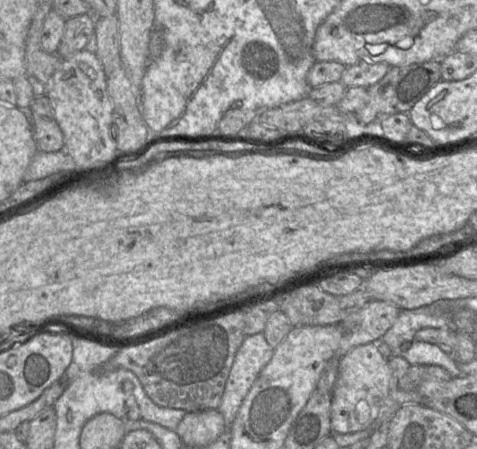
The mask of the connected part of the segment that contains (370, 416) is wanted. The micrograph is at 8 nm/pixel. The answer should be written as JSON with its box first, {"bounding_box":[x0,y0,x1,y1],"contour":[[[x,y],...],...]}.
{"bounding_box":[332,342,391,433],"contour":[[[378,342],[356,346],[341,357],[332,394],[332,433],[354,433],[370,427],[382,406],[390,399],[391,377],[389,362],[381,355]]]}

